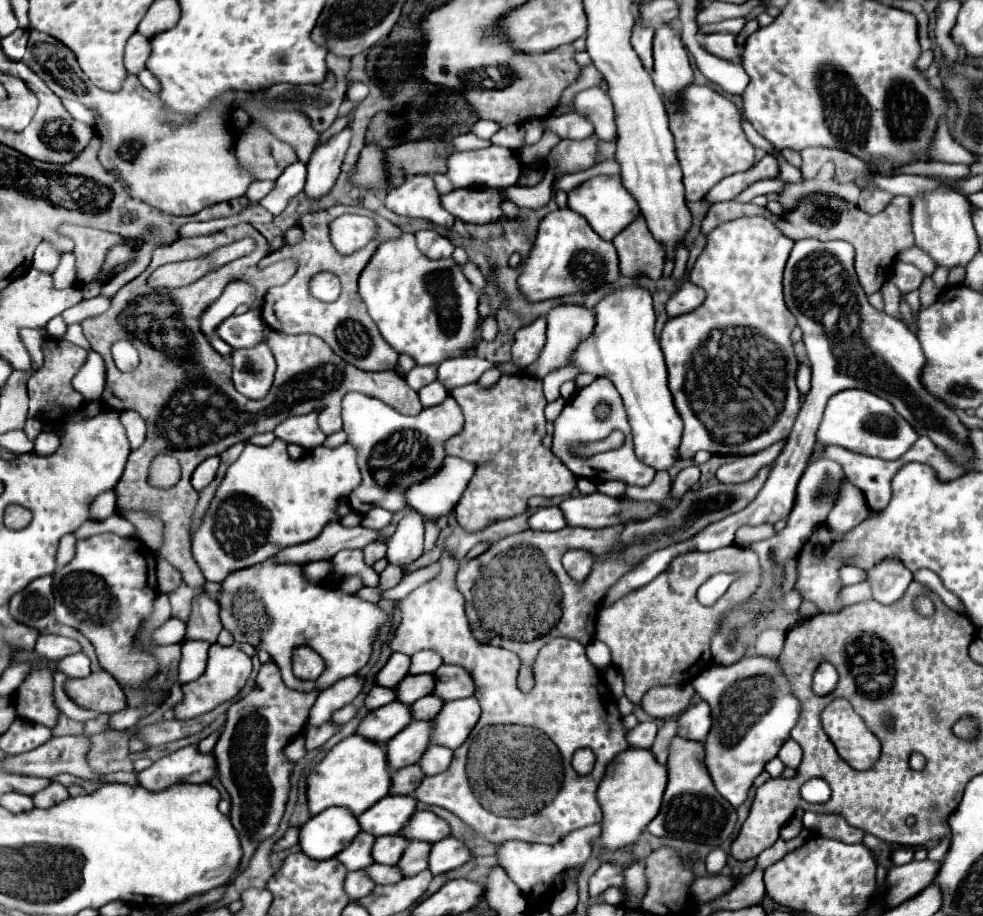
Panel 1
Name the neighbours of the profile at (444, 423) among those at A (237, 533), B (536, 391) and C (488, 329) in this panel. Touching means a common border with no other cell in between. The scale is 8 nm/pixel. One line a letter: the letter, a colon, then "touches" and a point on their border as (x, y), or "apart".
A: touches (357, 466)
B: touches (461, 427)
C: apart

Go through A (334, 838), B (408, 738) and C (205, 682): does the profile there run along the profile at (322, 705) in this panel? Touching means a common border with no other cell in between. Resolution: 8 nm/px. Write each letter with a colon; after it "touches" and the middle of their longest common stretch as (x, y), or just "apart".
A: apart
B: apart
C: apart

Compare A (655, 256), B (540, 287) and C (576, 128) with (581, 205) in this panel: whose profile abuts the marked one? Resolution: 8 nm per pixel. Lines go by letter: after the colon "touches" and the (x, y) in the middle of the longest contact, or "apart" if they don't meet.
A: touches (626, 226)
B: touches (589, 224)
C: apart

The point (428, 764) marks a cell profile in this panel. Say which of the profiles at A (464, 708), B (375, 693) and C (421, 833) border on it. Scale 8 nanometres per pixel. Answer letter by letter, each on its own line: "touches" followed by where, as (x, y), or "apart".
A: touches (443, 746)
B: apart
C: apart

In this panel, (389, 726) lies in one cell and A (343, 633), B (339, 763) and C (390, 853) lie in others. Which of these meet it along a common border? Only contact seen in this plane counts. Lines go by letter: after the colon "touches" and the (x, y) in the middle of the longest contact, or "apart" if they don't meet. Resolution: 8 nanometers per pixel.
A: apart
B: touches (369, 739)
C: apart

